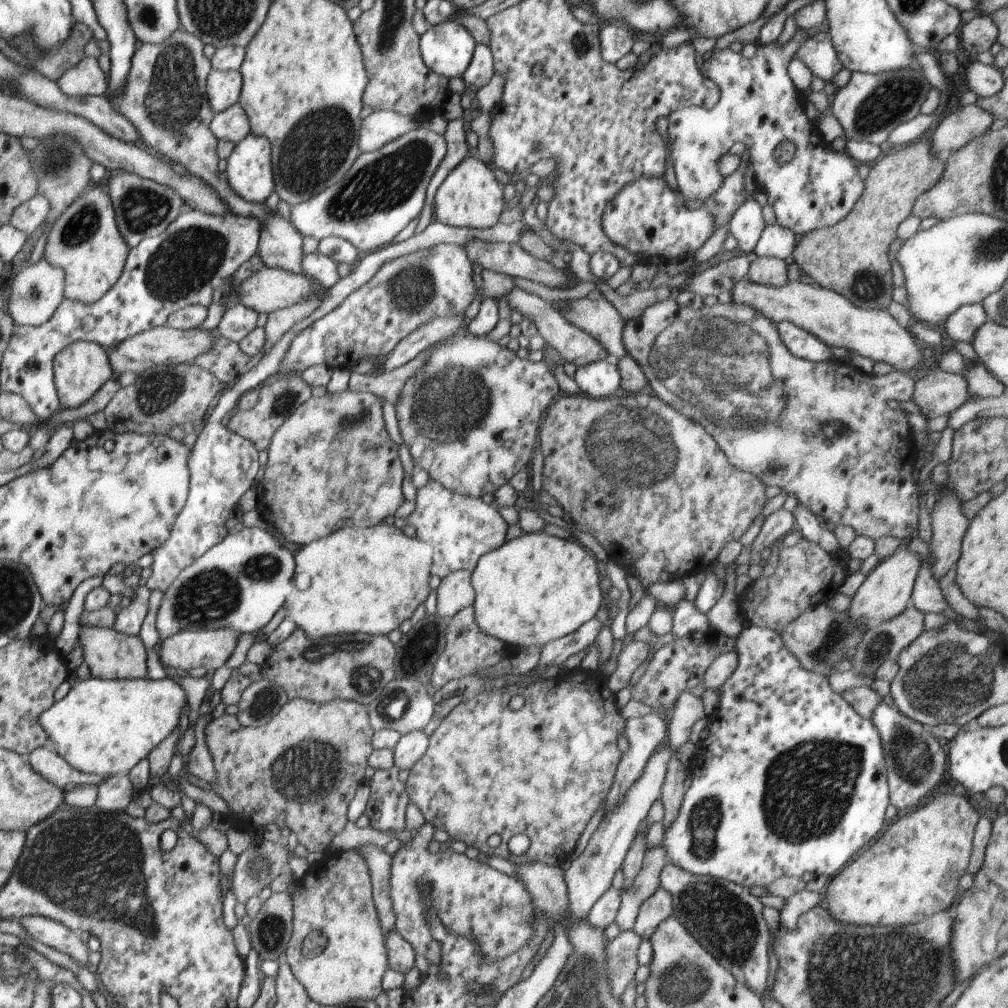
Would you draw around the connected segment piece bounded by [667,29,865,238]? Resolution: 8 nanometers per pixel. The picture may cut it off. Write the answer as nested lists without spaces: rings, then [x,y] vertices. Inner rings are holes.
[[[798,29],[792,40],[786,44],[774,41],[766,46],[757,46],[756,54],[752,58],[744,58],[729,48],[710,52],[710,58],[704,61],[702,74],[718,86],[718,104],[711,109],[686,106],[672,112],[667,118],[673,168],[678,190],[684,196],[684,200],[699,199],[705,203],[712,194],[720,192],[723,177],[718,171],[718,158],[728,154],[736,142],[742,142],[748,149],[749,159],[752,160],[755,184],[768,196],[768,204],[772,206],[780,226],[792,230],[801,238],[813,230],[836,226],[848,216],[856,201],[862,196],[865,180],[858,175],[858,164],[855,160],[845,150],[830,150],[830,144],[806,118],[803,93],[796,88],[788,74],[788,64],[808,38],[804,30]],[[783,140],[794,143],[796,151],[790,161],[780,164],[774,159],[773,154]]]

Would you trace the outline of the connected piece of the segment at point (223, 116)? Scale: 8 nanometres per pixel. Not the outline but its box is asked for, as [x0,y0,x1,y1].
[210,103,250,143]

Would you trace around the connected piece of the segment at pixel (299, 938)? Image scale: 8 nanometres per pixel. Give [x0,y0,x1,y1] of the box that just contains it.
[285,848,389,1005]

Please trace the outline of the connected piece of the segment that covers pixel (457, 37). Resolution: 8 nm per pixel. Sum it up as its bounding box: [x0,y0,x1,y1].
[419,19,477,79]

